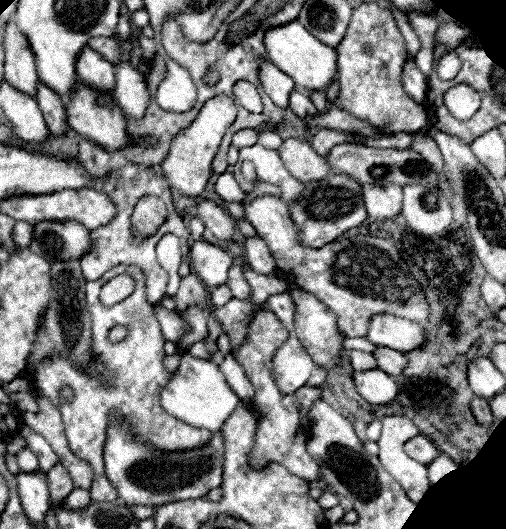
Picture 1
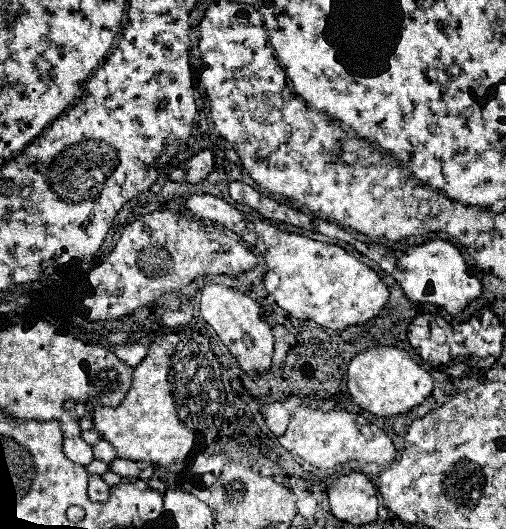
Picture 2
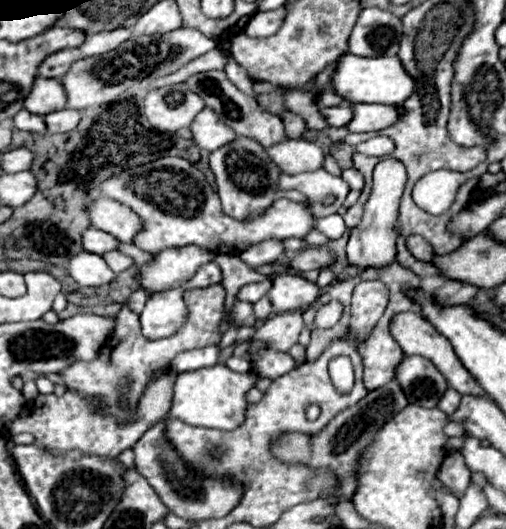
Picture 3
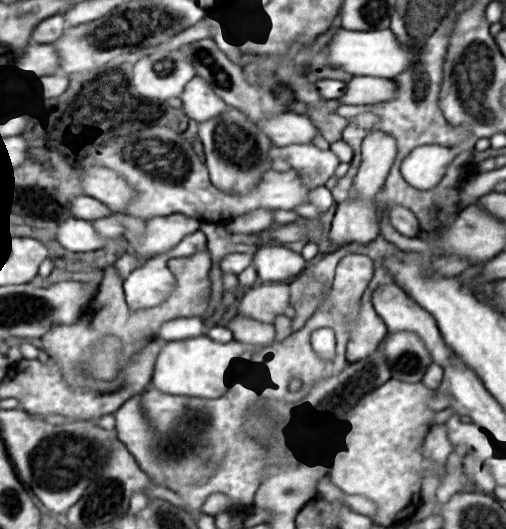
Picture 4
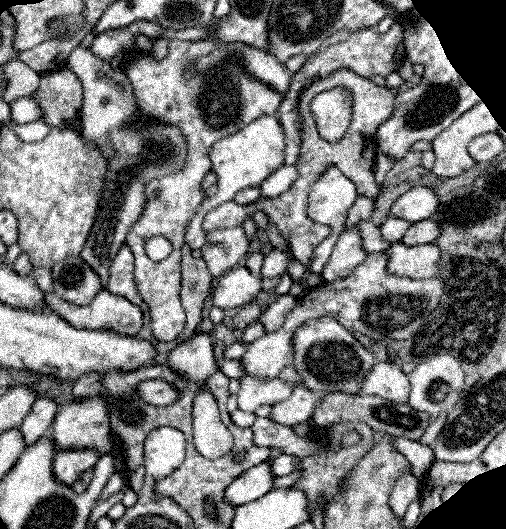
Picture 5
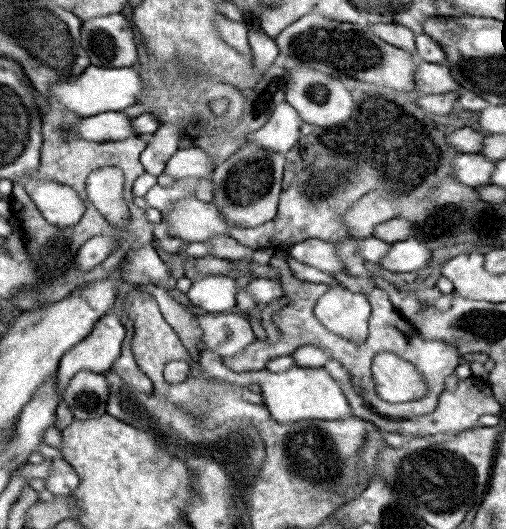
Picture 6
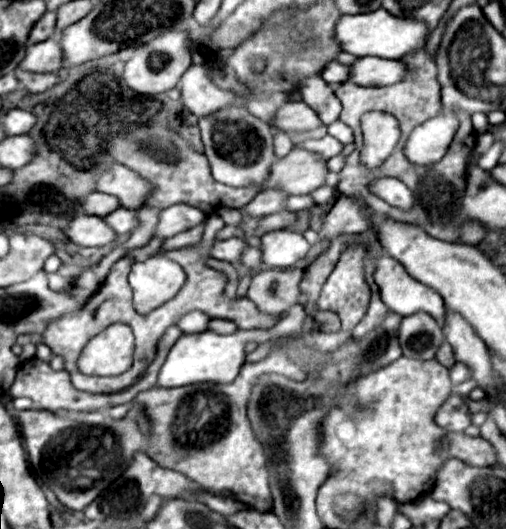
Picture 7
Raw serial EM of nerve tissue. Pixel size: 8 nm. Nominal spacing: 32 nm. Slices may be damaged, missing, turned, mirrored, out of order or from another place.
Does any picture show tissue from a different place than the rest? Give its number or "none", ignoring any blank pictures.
2

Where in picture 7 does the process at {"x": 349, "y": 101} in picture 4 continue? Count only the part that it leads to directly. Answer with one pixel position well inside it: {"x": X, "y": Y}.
{"x": 369, "y": 71}

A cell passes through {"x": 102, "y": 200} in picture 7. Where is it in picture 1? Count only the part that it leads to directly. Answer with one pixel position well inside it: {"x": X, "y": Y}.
{"x": 392, "y": 362}

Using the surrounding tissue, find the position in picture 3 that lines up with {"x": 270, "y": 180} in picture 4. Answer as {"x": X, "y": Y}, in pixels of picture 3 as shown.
{"x": 283, "y": 209}

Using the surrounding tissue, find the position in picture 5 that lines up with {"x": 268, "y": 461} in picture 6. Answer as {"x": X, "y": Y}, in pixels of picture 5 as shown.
{"x": 181, "y": 121}

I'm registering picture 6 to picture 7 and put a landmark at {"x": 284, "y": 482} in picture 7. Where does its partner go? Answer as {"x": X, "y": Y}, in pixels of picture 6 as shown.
{"x": 236, "y": 526}

